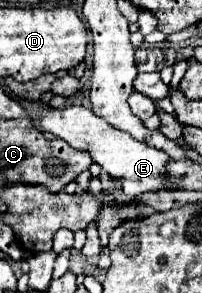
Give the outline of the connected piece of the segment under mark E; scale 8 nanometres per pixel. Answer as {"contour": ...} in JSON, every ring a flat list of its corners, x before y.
{"contour":[[68,106,68,108,46,108,42,116,42,130,52,132,54,136,68,142,74,150,84,150,92,156,96,164,102,166,106,174,112,178,124,180,128,184,126,196,136,198,144,192,158,192,158,190,174,190,176,184,168,180,168,162,172,160,166,152,156,150,154,146,134,140,130,134,110,126,104,118,96,116,90,108,84,106]]}

